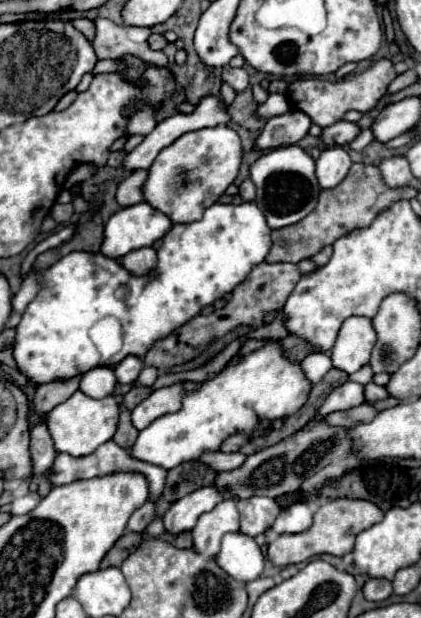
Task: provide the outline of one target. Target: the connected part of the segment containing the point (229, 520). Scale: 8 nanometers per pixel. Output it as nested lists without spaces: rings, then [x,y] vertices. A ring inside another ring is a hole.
[[[222,500],[214,510],[198,518],[198,524],[192,530],[196,552],[208,558],[216,558],[220,552],[220,540],[226,532],[238,532],[236,500]]]

